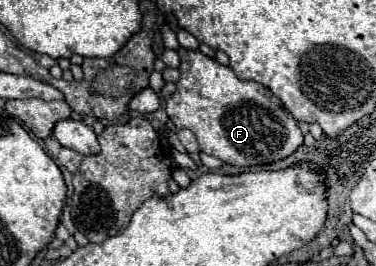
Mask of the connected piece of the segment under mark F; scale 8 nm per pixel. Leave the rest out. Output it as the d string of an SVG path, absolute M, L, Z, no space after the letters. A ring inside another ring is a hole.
M180 47L178 55L180 79L176 93L166 101L166 113L176 129L190 129L196 135L200 151L224 163L248 167L280 161L302 145L298 121L268 87L238 79L232 67L220 65L198 49Z

